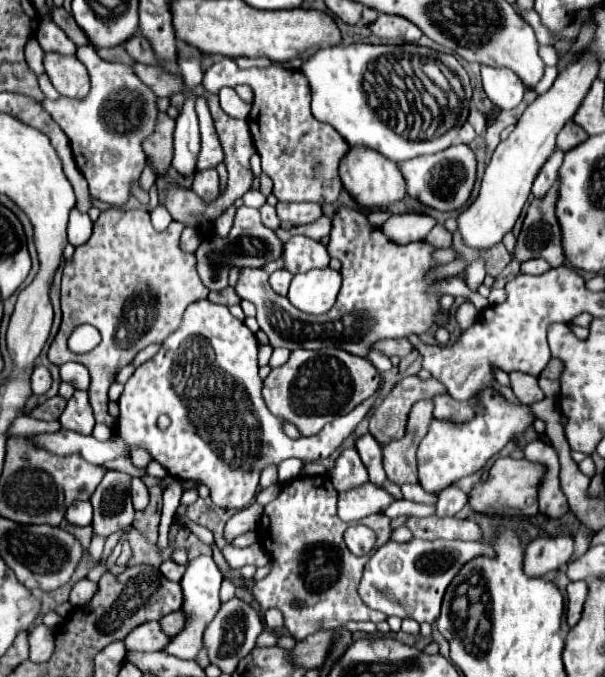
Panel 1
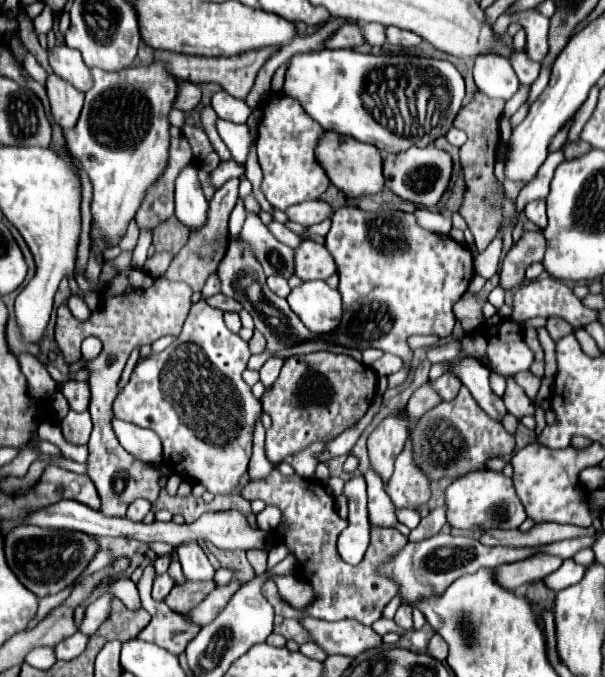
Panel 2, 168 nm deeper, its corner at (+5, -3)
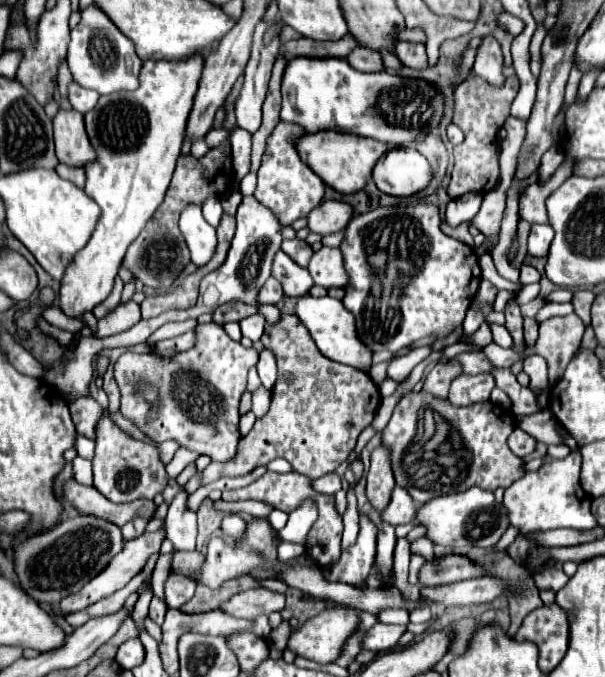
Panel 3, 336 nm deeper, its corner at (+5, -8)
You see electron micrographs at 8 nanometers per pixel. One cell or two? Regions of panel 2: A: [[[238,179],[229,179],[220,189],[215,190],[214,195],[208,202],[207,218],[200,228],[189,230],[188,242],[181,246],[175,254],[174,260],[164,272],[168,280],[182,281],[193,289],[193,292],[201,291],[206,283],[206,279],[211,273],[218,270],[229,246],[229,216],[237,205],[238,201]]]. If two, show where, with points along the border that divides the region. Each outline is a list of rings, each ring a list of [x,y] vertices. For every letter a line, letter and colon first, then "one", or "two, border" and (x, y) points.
A: one

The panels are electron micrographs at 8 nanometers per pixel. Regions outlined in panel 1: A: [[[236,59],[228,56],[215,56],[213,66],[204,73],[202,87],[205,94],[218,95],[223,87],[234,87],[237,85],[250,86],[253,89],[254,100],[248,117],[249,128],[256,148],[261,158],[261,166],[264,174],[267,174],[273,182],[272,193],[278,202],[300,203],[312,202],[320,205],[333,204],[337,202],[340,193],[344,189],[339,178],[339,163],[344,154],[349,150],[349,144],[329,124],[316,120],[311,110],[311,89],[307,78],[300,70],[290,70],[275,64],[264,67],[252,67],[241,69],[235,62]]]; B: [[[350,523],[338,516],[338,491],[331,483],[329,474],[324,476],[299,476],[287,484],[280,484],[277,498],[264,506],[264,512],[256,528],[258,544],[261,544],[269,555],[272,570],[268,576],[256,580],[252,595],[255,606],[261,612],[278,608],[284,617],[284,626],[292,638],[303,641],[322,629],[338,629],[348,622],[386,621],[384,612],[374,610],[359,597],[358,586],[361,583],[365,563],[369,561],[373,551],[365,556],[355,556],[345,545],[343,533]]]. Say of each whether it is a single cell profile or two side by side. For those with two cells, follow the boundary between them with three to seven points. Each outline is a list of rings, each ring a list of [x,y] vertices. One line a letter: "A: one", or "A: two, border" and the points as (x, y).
A: one
B: one

